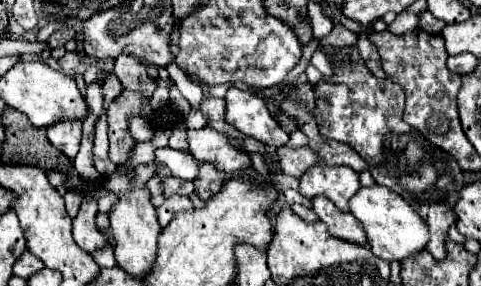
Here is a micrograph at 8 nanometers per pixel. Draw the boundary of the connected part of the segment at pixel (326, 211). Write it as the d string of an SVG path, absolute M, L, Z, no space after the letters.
M315 197L315 199L311 199L311 209L327 225L327 229L329 229L329 233L333 237L355 241L355 243L361 243L361 245L367 243L367 237L363 233L363 227L359 225L359 221L351 213L339 211L333 205L331 199L327 199L327 197Z

